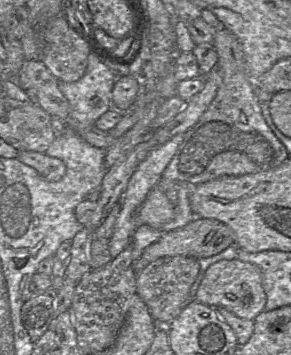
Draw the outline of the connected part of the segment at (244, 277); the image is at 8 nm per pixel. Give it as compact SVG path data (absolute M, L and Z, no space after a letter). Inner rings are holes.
M238 258L220 260L206 270L195 300L213 308L225 308L240 318L254 320L264 311L266 304L261 269L253 263Z

